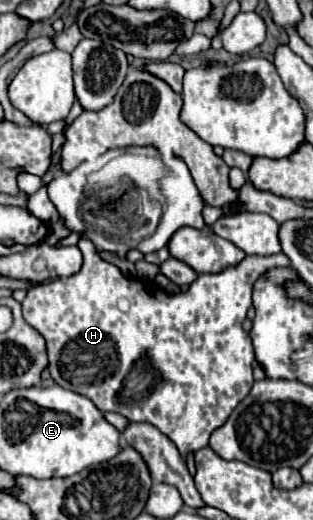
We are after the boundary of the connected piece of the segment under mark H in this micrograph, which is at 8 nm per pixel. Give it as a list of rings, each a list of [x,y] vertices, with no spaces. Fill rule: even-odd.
[[[81,238],[79,240],[79,250],[83,252],[83,268],[69,276],[69,278],[63,278],[63,280],[53,280],[51,284],[43,284],[43,286],[37,286],[37,288],[31,288],[25,296],[25,300],[21,302],[23,304],[23,318],[29,326],[33,326],[43,338],[45,338],[45,344],[47,344],[47,356],[49,356],[49,372],[51,372],[51,378],[55,380],[55,384],[59,384],[61,388],[67,388],[71,392],[77,392],[81,396],[87,396],[89,400],[93,400],[93,404],[101,410],[101,412],[119,412],[123,414],[125,418],[129,418],[131,422],[147,422],[147,424],[153,424],[155,428],[159,428],[165,436],[169,436],[175,446],[179,448],[181,456],[187,456],[187,452],[195,452],[203,446],[209,444],[209,434],[221,426],[221,422],[225,422],[225,418],[229,418],[229,414],[233,412],[233,408],[249,394],[251,386],[253,386],[253,370],[251,370],[251,362],[255,360],[255,354],[253,354],[253,344],[251,344],[251,338],[249,334],[241,328],[245,316],[247,316],[247,310],[251,306],[251,290],[253,290],[253,282],[269,268],[275,268],[275,266],[289,266],[289,258],[285,254],[273,254],[273,256],[245,256],[239,264],[235,266],[227,266],[225,270],[221,272],[215,272],[215,274],[197,274],[197,280],[187,288],[187,292],[181,292],[181,294],[167,294],[159,284],[155,282],[147,282],[147,280],[135,280],[135,278],[125,278],[117,266],[109,264],[109,262],[103,262],[95,250],[95,244],[89,240],[89,238]],[[137,362],[143,362],[145,364],[145,382],[151,384],[149,390],[145,390],[145,396],[139,394],[139,396],[129,396],[125,392],[125,378],[131,374],[131,370],[137,366]]]

